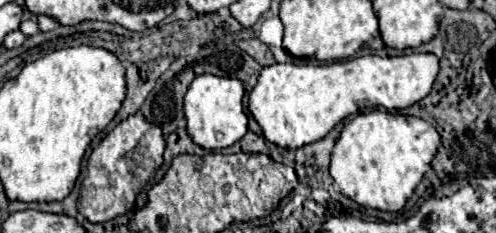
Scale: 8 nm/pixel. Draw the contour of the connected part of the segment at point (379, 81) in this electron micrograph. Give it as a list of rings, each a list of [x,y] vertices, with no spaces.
[[[431,52],[423,54],[403,54],[403,56],[361,56],[345,62],[333,64],[273,64],[261,70],[257,86],[249,92],[249,110],[263,128],[269,142],[283,148],[301,148],[305,144],[321,140],[335,124],[343,118],[363,112],[367,108],[385,106],[387,110],[403,110],[419,100],[423,100],[437,80],[439,58]]]

